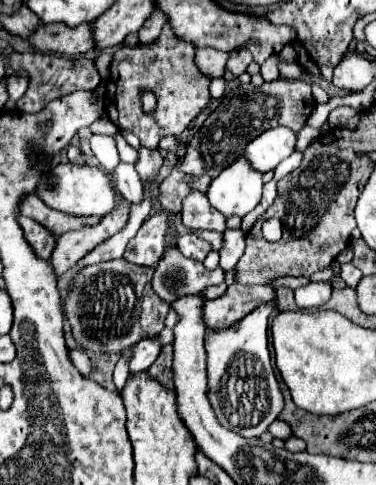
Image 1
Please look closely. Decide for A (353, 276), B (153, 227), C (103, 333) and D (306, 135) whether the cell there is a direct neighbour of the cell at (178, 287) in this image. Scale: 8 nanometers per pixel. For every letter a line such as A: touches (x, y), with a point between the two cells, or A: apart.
A: apart
B: touches (159, 258)
C: touches (155, 290)
D: apart

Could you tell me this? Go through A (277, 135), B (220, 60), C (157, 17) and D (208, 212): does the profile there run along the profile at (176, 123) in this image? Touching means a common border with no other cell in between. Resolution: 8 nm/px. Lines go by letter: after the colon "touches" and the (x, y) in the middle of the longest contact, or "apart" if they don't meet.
A: apart
B: touches (199, 66)
C: touches (156, 37)
D: apart

